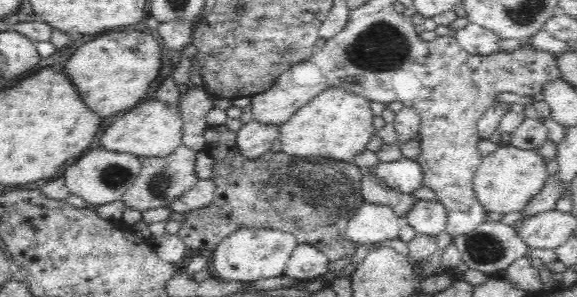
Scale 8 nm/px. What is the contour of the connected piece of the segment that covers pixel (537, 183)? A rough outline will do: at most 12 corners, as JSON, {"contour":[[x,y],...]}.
{"contour":[[538,149],[482,157],[473,178],[487,212],[525,208],[549,172]]}

